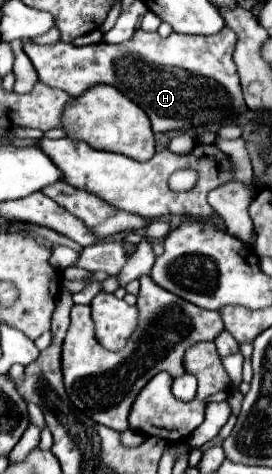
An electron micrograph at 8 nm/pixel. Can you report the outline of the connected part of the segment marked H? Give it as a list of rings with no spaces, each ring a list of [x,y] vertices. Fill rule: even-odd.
[[[224,26],[220,32],[212,34],[212,36],[192,36],[192,34],[176,34],[172,32],[168,38],[160,38],[158,32],[142,32],[142,30],[136,30],[136,34],[132,36],[132,40],[128,42],[122,42],[122,44],[106,44],[106,42],[100,42],[100,44],[90,44],[90,46],[74,46],[74,44],[66,44],[66,42],[56,42],[56,44],[34,44],[34,42],[26,42],[24,44],[24,52],[26,56],[30,58],[30,62],[34,64],[36,72],[38,72],[38,78],[40,82],[44,82],[46,86],[52,86],[52,88],[60,88],[72,96],[80,96],[84,94],[86,90],[90,90],[92,86],[98,86],[98,84],[108,84],[108,86],[114,86],[116,90],[120,90],[124,96],[128,96],[134,104],[138,104],[150,118],[152,122],[152,130],[154,134],[158,132],[170,132],[170,130],[190,130],[190,128],[198,128],[198,126],[206,126],[210,122],[224,122],[226,118],[228,120],[236,120],[238,116],[242,116],[242,106],[244,106],[244,112],[246,112],[246,104],[242,102],[242,90],[240,90],[240,78],[238,78],[238,70],[236,70],[236,64],[232,60],[232,54],[234,54],[234,44],[236,44],[236,32],[230,30],[228,26]]]

